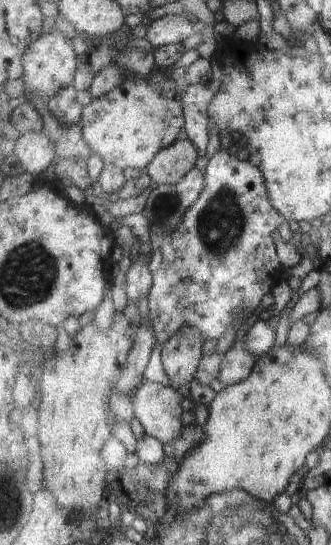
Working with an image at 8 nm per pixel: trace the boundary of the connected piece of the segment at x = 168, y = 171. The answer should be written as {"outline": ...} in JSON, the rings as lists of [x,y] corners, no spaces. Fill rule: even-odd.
{"outline":[[[184,135],[175,145],[163,150],[147,172],[158,186],[180,184],[203,163],[200,153],[196,144]]]}

